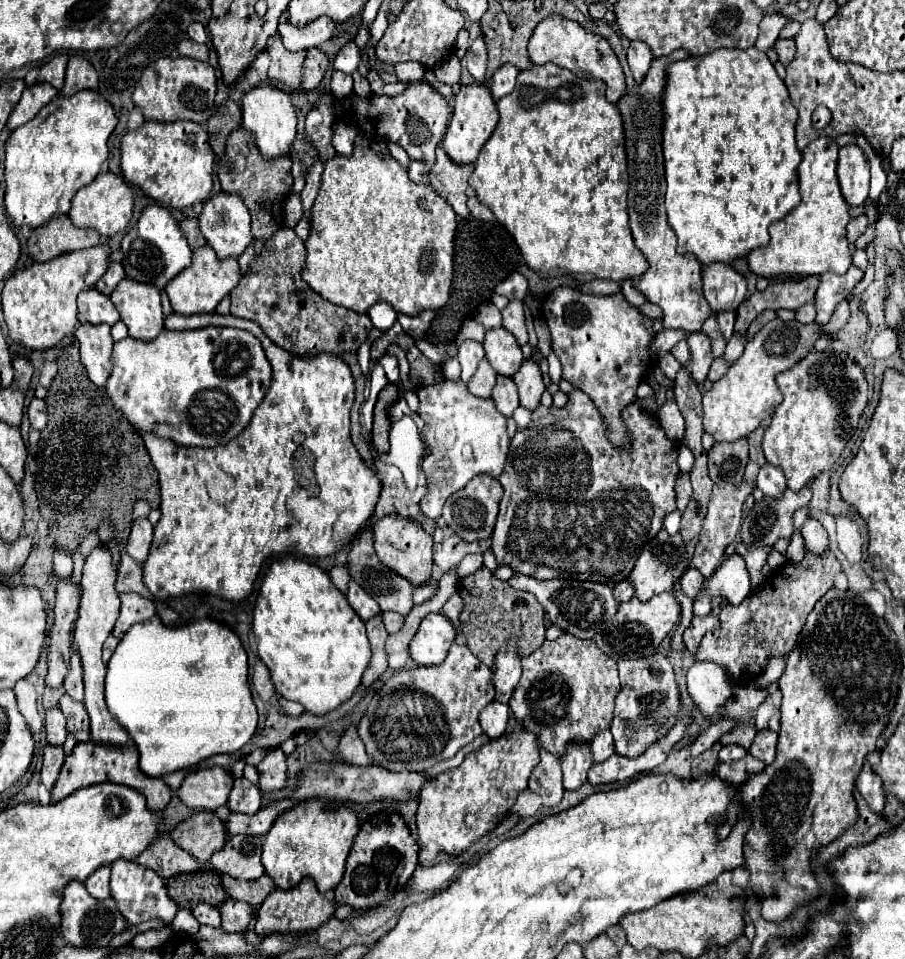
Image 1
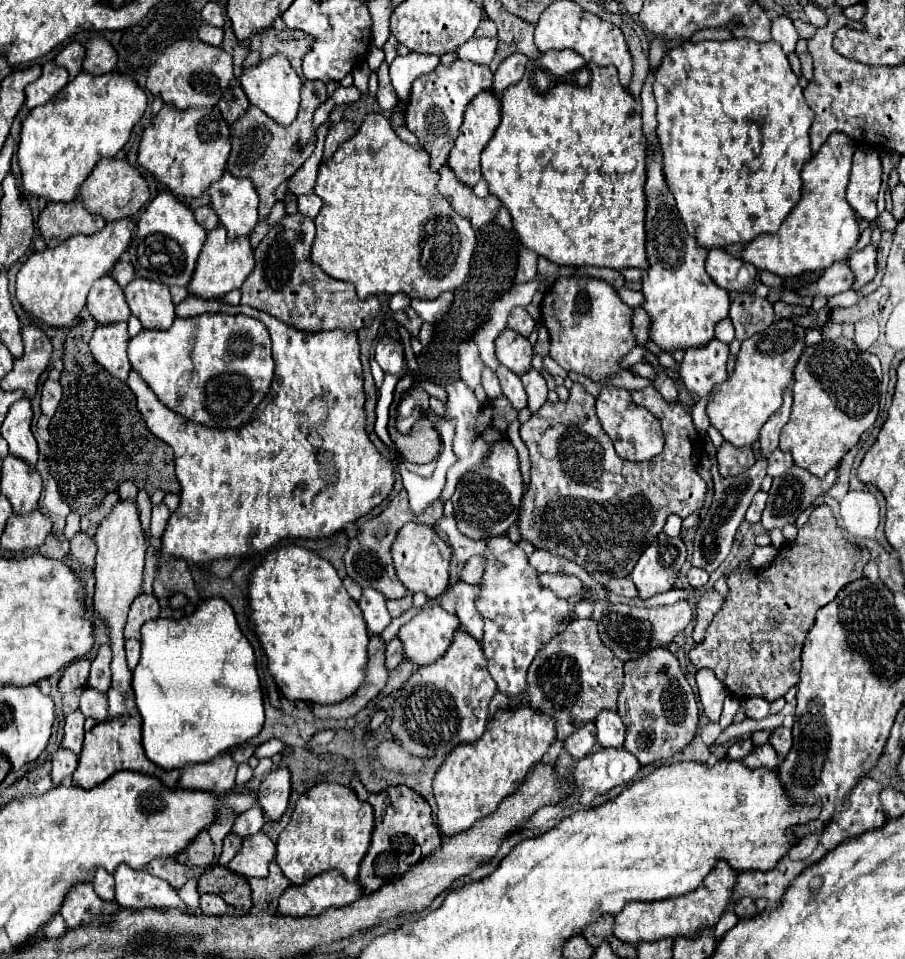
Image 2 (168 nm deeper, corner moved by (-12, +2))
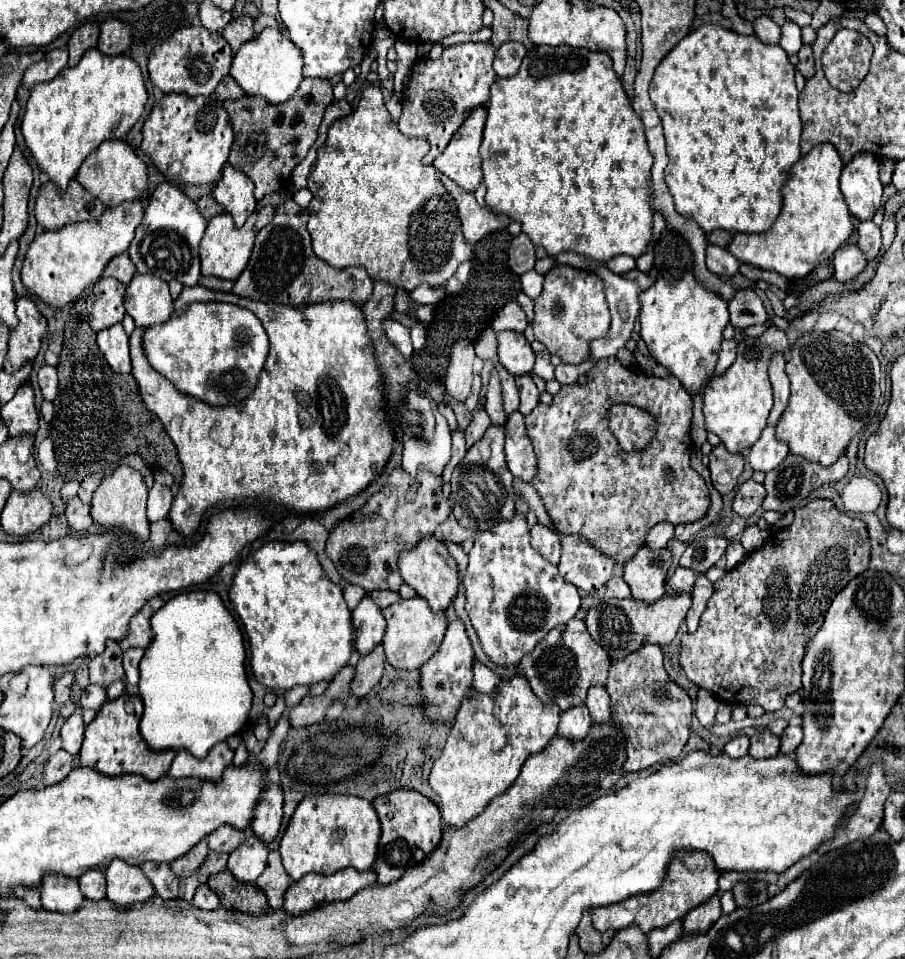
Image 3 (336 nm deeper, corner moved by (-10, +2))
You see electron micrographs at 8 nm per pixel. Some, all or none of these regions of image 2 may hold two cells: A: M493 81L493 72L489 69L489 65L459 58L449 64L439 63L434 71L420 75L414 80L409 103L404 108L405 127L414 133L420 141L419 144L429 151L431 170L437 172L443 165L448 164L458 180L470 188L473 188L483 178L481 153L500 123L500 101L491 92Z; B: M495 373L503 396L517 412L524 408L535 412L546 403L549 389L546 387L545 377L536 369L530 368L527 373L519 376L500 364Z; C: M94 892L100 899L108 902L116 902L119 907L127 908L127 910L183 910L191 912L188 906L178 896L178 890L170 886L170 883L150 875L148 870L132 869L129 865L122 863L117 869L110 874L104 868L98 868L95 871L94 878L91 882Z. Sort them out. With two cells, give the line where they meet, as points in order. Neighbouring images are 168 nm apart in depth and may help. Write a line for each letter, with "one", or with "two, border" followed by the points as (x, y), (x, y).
A: two, border (491, 90), (482, 90), (467, 105), (463, 112), (458, 134), (449, 150), (447, 163)
B: two, border (520, 376), (519, 378), (526, 394), (527, 407)
C: two, border (113, 874), (114, 888), (115, 901)

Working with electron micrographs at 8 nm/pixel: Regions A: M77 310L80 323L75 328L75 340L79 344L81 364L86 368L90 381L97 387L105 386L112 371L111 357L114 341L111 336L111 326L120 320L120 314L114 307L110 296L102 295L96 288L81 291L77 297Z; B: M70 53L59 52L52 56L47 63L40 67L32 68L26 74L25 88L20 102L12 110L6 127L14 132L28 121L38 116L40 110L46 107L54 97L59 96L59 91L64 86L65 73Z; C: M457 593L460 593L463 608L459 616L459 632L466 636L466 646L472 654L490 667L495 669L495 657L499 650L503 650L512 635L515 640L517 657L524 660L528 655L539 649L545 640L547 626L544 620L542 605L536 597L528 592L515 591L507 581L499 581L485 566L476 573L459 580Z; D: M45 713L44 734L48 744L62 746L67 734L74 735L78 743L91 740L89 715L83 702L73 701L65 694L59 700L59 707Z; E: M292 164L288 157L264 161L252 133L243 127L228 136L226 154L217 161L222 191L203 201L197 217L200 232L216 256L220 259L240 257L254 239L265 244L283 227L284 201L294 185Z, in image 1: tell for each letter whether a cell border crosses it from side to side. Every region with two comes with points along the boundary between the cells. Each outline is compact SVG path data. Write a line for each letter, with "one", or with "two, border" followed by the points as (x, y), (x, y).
A: two, border (82, 322), (97, 323), (111, 325)
B: two, border (25, 86), (36, 82), (45, 82), (51, 84), (58, 91)
C: one
D: two, border (59, 707), (65, 719), (65, 731), (67, 733)
E: two, border (222, 191), (235, 194), (243, 202), (249, 212), (250, 229), (254, 238)

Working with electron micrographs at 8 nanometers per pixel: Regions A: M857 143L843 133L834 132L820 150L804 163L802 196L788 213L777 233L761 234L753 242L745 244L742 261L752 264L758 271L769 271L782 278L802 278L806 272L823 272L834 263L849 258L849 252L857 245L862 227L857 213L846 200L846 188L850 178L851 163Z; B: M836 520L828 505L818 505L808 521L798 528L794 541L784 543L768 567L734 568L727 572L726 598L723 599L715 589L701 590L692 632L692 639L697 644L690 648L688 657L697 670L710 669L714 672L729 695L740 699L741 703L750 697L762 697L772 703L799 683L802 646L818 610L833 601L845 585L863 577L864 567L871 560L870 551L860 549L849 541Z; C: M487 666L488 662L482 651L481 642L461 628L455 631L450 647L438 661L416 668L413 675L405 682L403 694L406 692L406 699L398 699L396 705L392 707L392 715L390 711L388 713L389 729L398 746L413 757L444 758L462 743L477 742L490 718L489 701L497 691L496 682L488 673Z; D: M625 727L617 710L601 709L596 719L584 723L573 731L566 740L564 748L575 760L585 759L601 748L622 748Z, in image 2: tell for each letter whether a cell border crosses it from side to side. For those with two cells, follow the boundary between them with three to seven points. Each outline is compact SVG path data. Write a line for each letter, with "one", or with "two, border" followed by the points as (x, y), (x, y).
A: one
B: two, border (724, 599), (720, 609), (710, 620), (697, 644)
C: one
D: two, border (593, 719), (595, 739), (598, 746)

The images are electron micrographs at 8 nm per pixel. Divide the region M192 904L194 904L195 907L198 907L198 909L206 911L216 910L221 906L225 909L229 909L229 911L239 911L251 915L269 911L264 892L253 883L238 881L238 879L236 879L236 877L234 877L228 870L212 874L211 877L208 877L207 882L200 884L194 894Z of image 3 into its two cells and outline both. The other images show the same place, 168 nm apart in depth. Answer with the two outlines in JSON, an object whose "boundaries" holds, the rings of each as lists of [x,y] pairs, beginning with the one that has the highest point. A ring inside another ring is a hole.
{"boundaries":[[[[228,870],[212,874],[207,885],[229,911],[257,915],[269,911],[266,895],[253,883],[238,881]]],[[[207,882],[198,886],[196,893],[194,894],[192,904],[194,904],[195,907],[198,907],[198,909],[206,911],[216,910],[218,907],[221,907],[220,898],[218,898],[216,893],[213,893],[213,891],[210,890]]]]}

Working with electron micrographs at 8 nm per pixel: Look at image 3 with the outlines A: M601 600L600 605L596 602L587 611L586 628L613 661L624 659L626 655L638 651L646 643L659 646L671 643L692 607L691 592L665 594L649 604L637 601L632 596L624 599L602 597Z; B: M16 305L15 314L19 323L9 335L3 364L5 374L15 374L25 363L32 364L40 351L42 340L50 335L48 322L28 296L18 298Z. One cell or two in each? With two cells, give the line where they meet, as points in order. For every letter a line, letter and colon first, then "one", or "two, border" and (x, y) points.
A: one
B: one

